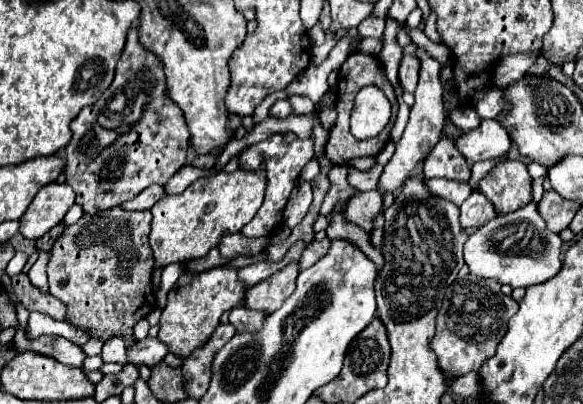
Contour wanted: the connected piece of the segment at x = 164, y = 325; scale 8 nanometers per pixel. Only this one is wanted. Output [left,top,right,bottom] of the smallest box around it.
[160,268,244,358]

